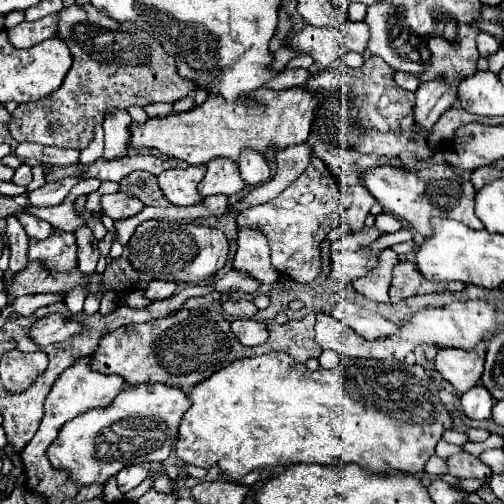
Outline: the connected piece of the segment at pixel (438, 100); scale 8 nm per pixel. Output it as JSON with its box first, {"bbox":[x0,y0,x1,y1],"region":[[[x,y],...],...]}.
{"bbox":[416,80,456,128],"region":[[[428,80],[428,84],[420,84],[416,90],[416,122],[424,128],[436,124],[440,114],[452,106],[456,100],[456,88],[448,88],[444,80]]]}

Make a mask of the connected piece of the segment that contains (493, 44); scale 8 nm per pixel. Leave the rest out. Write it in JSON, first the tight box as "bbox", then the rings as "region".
{"bbox":[476,32,500,58],"region":[[[480,32],[480,36],[476,38],[476,44],[478,44],[480,56],[484,56],[484,58],[488,58],[490,54],[496,54],[500,50],[500,42],[486,32]]]}

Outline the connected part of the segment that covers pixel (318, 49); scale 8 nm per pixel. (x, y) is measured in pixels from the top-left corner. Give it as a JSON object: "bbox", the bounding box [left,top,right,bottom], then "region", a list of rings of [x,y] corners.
{"bbox":[286,22,370,68],"region":[[[344,22],[340,26],[304,26],[294,34],[286,46],[308,54],[320,68],[330,68],[344,52],[364,52],[370,38],[370,30],[362,22]]]}

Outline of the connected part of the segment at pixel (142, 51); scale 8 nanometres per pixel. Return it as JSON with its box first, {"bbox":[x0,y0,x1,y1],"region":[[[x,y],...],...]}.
{"bbox":[8,4,196,150],"region":[[[92,4],[68,6],[60,12],[58,36],[68,44],[74,64],[60,90],[54,94],[20,104],[8,124],[16,142],[36,142],[44,146],[84,150],[94,138],[94,126],[112,108],[146,106],[152,102],[176,102],[188,96],[196,84],[176,72],[176,60],[146,30],[134,24],[120,24],[104,16]]]}

